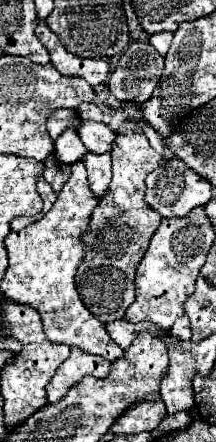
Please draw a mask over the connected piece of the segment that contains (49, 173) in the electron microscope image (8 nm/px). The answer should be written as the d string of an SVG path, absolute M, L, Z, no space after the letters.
M51 154L43 160L43 178L49 182L52 190L58 194L63 187L63 184L67 182L67 174L71 172L71 166L69 164L63 164L57 154Z

